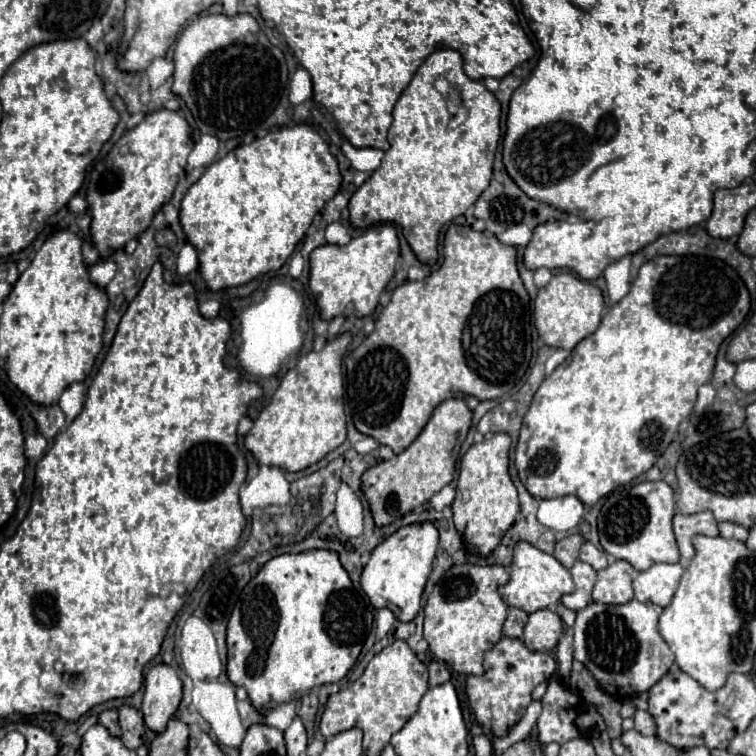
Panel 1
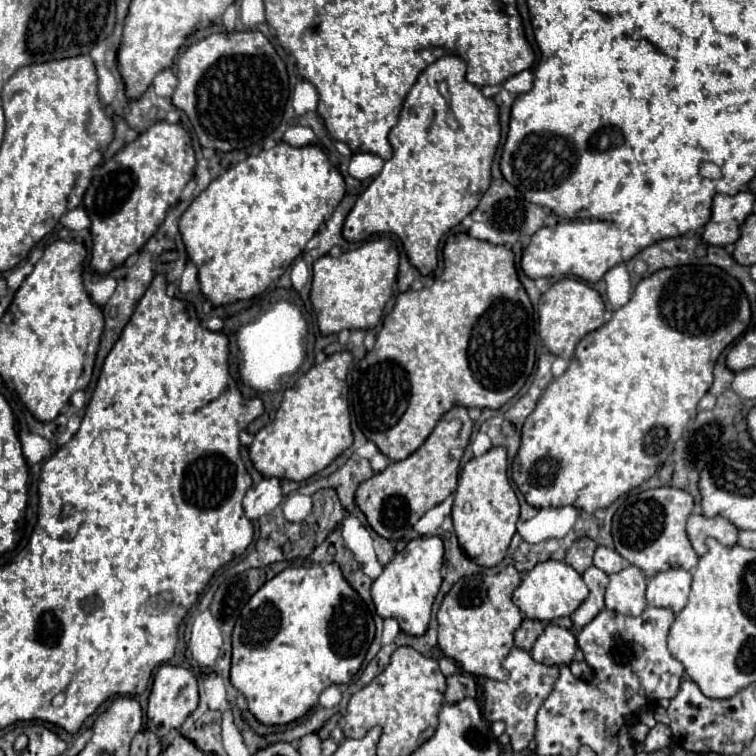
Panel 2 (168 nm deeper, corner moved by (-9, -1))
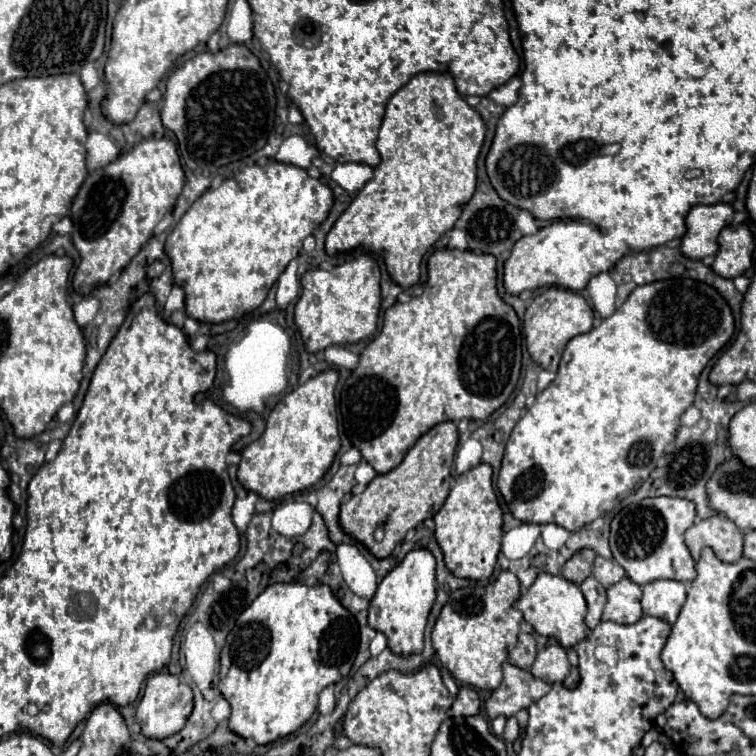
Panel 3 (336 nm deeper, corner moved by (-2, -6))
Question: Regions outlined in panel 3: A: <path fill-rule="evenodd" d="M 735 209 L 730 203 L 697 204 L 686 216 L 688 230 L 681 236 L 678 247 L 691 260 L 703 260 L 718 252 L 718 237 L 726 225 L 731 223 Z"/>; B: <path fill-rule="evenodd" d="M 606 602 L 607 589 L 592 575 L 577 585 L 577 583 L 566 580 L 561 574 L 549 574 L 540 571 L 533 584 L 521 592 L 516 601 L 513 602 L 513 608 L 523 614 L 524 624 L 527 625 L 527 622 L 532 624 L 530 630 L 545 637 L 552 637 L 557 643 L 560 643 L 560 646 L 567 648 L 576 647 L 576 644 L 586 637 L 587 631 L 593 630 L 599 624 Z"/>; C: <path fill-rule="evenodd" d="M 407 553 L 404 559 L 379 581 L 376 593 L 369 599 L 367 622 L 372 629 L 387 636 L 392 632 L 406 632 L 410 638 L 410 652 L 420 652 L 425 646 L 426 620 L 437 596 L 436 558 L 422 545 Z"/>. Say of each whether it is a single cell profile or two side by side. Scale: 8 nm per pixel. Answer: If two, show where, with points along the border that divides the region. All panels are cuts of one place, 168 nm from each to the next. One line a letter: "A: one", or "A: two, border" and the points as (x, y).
A: one
B: two, border (579, 585), (586, 603), (583, 621), (587, 630)
C: one

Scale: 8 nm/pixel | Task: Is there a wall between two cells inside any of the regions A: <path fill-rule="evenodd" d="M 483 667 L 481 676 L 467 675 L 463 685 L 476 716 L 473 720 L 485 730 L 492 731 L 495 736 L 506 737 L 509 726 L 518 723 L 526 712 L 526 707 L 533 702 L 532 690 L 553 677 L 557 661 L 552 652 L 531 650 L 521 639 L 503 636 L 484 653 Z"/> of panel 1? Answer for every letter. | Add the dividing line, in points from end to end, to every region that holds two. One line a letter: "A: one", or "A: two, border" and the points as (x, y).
A: one

